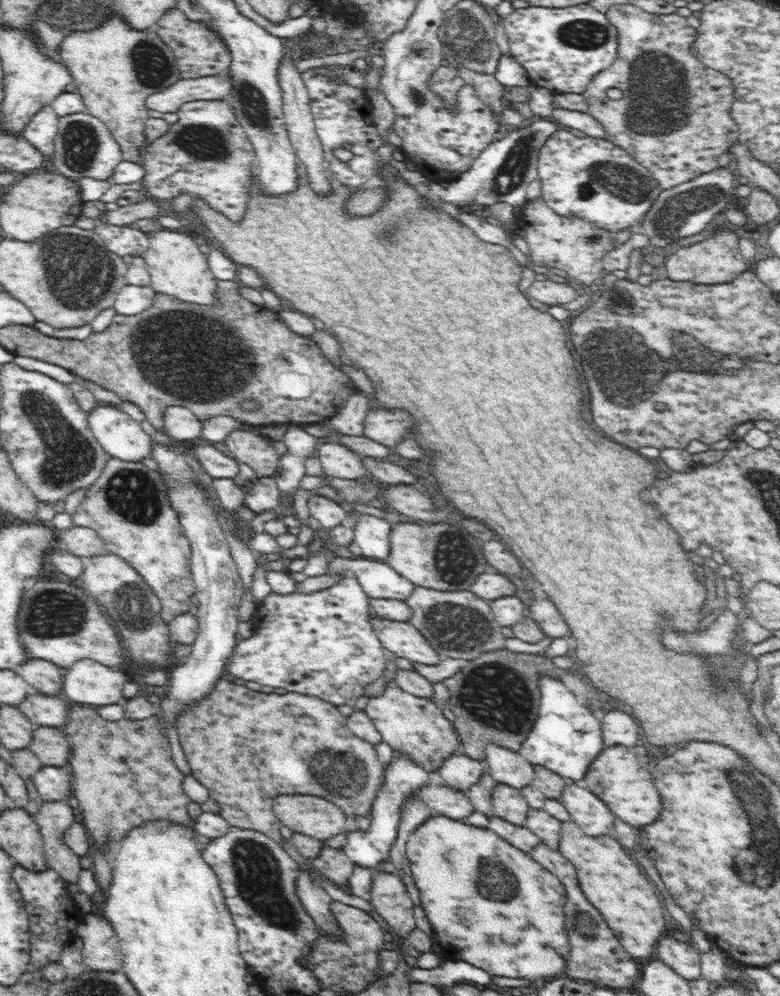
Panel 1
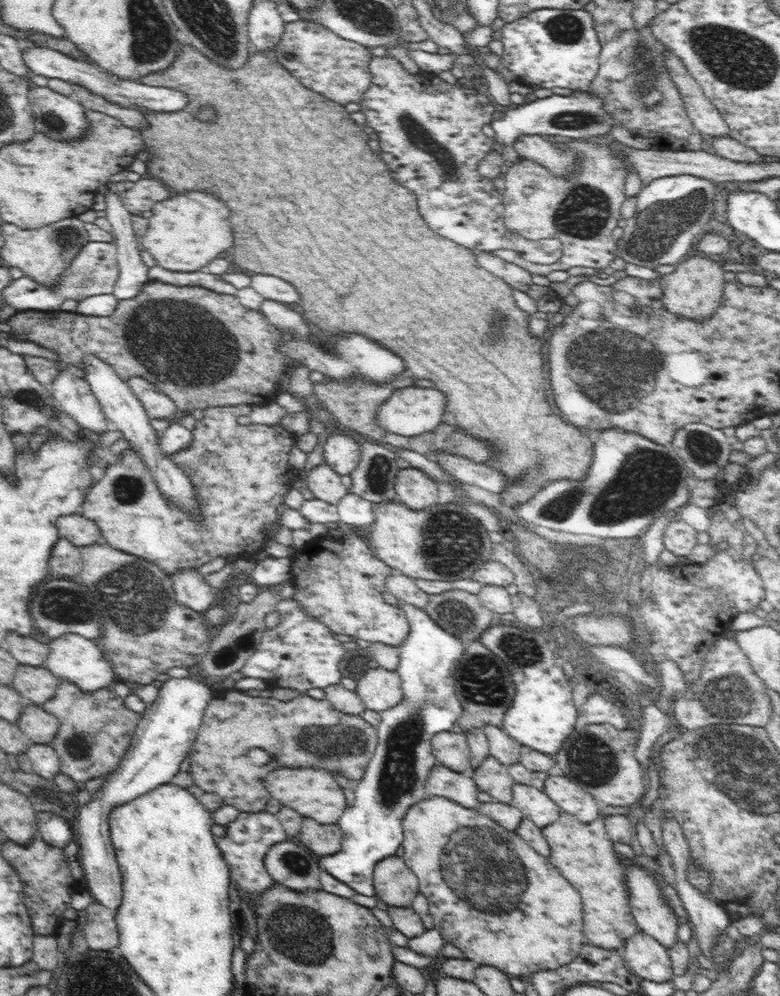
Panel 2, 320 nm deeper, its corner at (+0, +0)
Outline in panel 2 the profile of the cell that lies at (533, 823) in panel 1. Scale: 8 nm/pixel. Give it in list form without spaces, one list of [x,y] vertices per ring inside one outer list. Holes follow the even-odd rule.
[[[514,783],[512,787],[512,800],[514,805],[526,818],[529,818],[538,828],[546,828],[555,821],[561,809],[545,793],[534,785]]]

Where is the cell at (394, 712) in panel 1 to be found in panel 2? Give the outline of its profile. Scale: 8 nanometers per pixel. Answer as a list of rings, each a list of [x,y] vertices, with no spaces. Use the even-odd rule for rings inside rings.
[[[382,667],[366,670],[364,676],[357,680],[355,693],[362,699],[366,709],[378,713],[396,706],[404,696],[397,671]]]

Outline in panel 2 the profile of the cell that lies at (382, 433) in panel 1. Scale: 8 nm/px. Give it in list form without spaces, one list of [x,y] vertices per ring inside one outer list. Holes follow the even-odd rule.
[[[411,386],[408,388],[400,388],[380,405],[377,415],[377,425],[388,433],[398,433],[406,437],[419,436],[429,433],[442,424],[442,416],[446,410],[446,398],[434,386],[429,388],[417,388]]]

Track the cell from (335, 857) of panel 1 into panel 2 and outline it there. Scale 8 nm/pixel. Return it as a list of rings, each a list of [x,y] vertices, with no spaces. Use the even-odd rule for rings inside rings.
[[[303,817],[301,826],[297,841],[314,855],[332,856],[341,850],[343,833],[337,823],[320,824],[312,818]]]

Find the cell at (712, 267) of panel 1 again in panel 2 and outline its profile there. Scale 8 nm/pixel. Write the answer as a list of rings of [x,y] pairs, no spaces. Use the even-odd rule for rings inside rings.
[[[690,253],[679,261],[675,271],[661,275],[659,283],[663,292],[661,303],[668,312],[700,322],[716,314],[726,282],[721,262]]]

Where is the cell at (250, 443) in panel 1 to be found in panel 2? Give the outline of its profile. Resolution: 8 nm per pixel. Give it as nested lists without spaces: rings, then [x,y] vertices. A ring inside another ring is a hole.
[[[248,404],[204,409],[204,418],[196,421],[192,430],[192,442],[186,448],[167,456],[192,480],[202,512],[201,521],[196,521],[188,511],[164,498],[164,494],[154,484],[146,463],[132,448],[123,450],[117,461],[106,468],[101,480],[91,486],[85,502],[79,507],[79,513],[98,525],[101,535],[112,548],[140,556],[158,565],[168,576],[172,576],[178,569],[196,568],[220,556],[227,560],[251,559],[263,549],[268,539],[268,527],[275,522],[278,507],[285,502],[286,490],[290,489],[290,480],[286,480],[286,476],[294,472],[286,472],[280,468],[288,466],[288,452],[297,437],[281,425],[264,426],[237,422],[240,416],[250,416],[252,409]]]

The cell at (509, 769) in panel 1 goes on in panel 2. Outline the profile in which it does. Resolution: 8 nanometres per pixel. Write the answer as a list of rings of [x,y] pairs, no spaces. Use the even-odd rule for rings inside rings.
[[[487,724],[482,728],[482,731],[487,737],[488,753],[490,755],[496,757],[500,763],[505,765],[519,762],[522,744],[508,735],[503,728]]]

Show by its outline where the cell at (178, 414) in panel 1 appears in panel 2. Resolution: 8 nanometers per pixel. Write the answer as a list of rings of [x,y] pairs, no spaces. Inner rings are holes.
[[[130,376],[128,387],[137,399],[144,405],[150,419],[174,420],[178,413],[175,402],[166,394],[157,390],[148,380],[140,376]]]

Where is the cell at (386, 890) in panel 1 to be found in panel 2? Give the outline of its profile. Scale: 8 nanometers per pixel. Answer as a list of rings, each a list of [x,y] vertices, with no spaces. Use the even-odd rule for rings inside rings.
[[[396,855],[382,860],[375,867],[373,885],[382,907],[410,908],[419,894],[418,878]]]

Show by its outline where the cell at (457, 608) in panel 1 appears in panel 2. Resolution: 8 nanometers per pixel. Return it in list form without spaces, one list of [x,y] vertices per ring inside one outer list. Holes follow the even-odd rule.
[[[464,590],[431,594],[424,609],[441,628],[460,637],[464,645],[479,641],[482,632],[494,624],[494,612],[478,600],[478,595]]]

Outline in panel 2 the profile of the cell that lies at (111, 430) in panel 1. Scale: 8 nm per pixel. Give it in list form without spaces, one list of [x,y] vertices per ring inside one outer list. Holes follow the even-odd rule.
[[[62,370],[49,388],[56,406],[74,419],[84,431],[94,434],[108,432],[108,419],[85,380]]]

